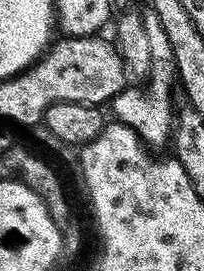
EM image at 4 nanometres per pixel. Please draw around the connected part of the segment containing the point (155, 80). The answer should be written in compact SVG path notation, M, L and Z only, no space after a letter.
M159 34L156 39L156 54L152 60L152 66L148 76L146 91L134 85L127 86L112 100L114 107L113 118L117 122L131 127L139 139L146 144L147 148L162 147L171 142L176 122L176 102L174 103L174 89L176 93L176 72L174 70L174 57L172 45L168 43L168 37Z

